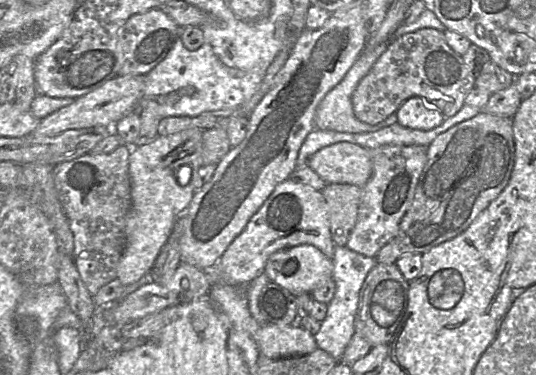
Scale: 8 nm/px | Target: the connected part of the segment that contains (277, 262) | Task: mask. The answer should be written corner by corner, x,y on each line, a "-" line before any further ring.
301,244
271,254
264,273
271,282
294,296
312,293
332,278
333,260
310,244

